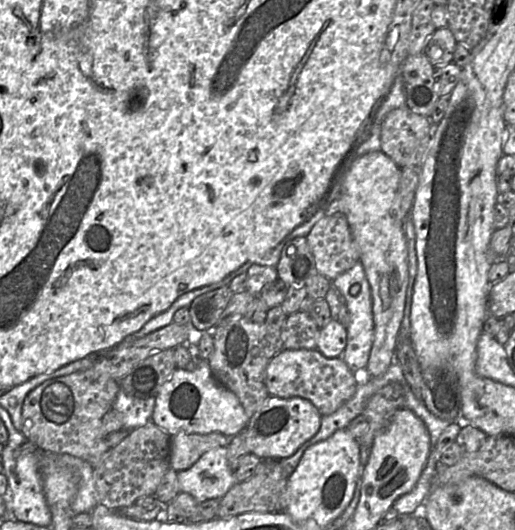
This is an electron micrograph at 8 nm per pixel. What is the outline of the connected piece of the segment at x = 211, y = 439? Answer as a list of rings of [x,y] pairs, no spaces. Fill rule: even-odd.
[[[180,432],[170,439],[169,465],[176,472],[192,467],[207,451],[227,447],[231,437],[220,433],[196,434]]]

